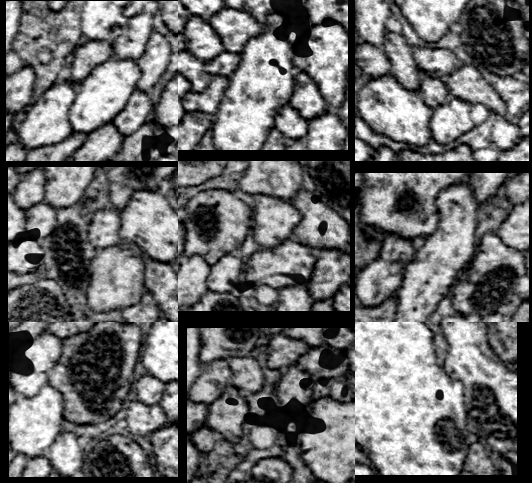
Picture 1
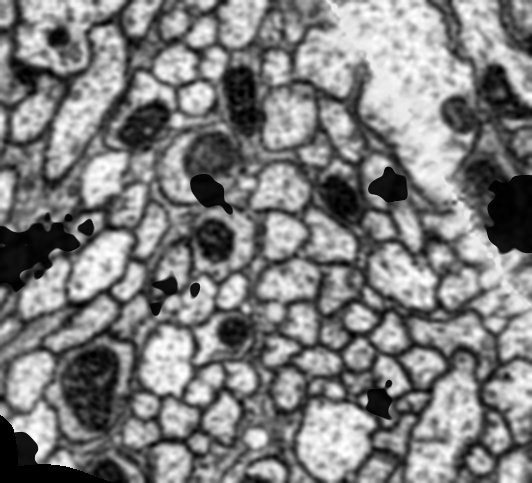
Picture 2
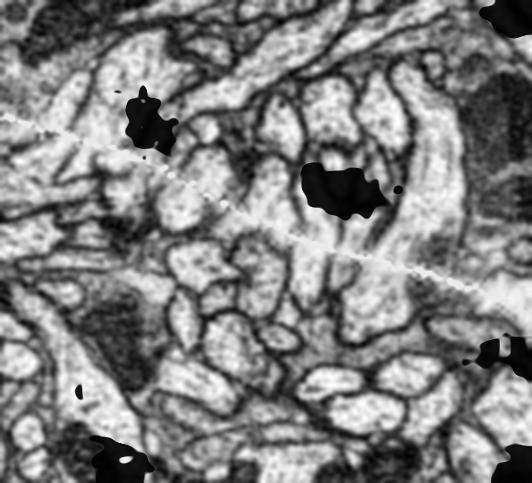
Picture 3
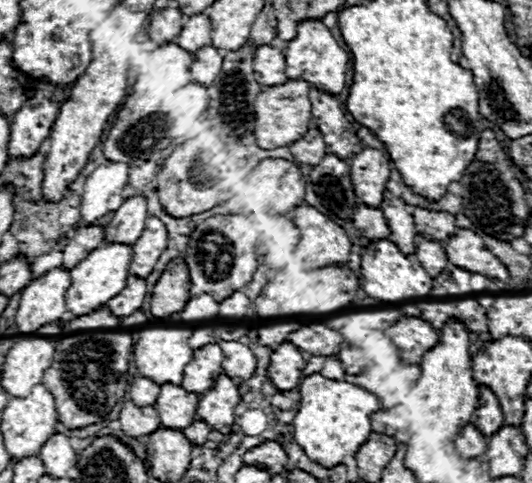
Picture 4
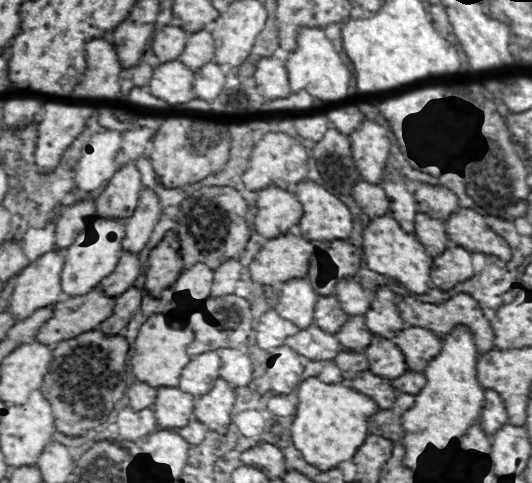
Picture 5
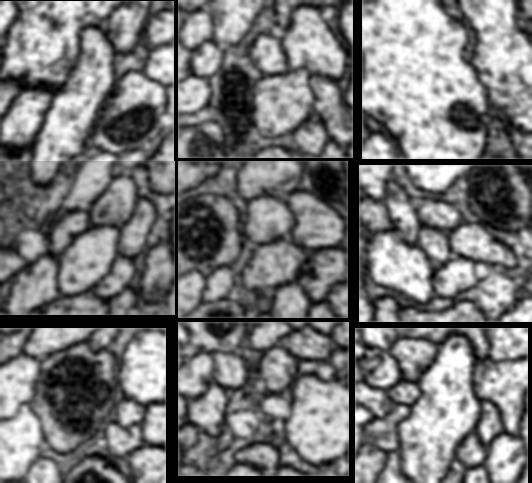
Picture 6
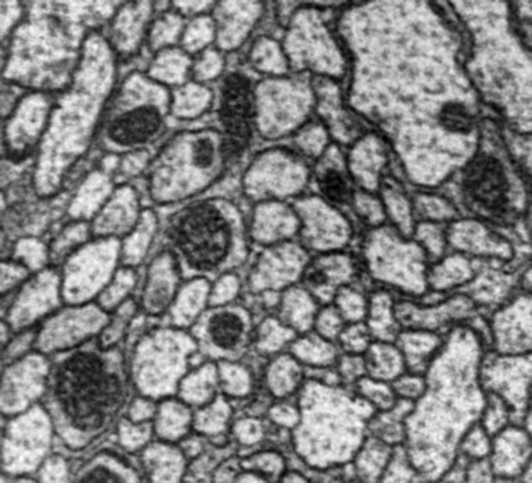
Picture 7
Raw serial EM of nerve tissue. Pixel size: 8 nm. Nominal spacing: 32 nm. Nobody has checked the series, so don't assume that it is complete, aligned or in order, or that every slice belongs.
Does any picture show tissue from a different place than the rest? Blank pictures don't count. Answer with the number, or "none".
3

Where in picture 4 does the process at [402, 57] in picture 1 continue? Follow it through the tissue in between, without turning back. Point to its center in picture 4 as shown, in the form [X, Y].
[403, 228]

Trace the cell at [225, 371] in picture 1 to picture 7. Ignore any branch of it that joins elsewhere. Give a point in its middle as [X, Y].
[200, 386]

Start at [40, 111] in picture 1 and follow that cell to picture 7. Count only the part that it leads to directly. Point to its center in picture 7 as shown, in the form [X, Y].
[41, 296]

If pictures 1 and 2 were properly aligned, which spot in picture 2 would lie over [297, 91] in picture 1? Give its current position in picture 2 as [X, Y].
[486, 431]

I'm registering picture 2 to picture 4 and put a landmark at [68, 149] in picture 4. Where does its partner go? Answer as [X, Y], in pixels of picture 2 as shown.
[68, 139]

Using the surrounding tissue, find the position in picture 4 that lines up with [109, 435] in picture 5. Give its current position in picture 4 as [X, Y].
[111, 432]

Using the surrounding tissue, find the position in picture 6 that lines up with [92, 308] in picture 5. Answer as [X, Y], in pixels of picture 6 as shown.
[89, 305]

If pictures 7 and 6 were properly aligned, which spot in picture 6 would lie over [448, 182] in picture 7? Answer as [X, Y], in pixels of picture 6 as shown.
[452, 185]

